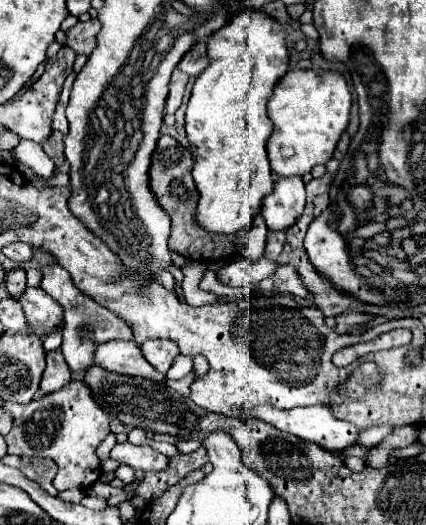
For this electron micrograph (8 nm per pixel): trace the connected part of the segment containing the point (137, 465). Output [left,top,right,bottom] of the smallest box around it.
[111,443,169,473]

